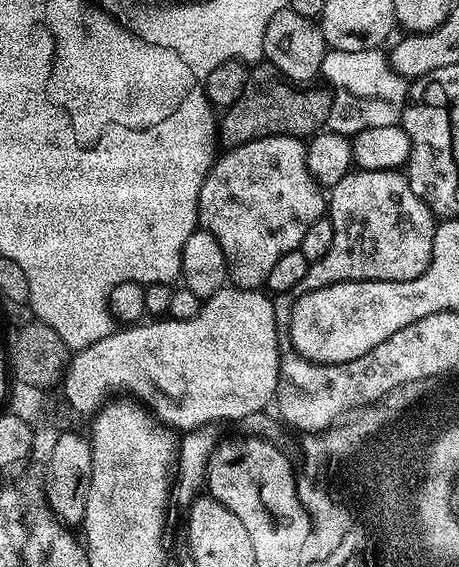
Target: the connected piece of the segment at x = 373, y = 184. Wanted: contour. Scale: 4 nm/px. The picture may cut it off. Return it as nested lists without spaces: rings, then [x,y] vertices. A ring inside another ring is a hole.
[[[353,169],[342,181],[338,181],[330,189],[326,199],[326,215],[334,225],[334,245],[330,245],[330,253],[322,257],[319,263],[309,263],[306,277],[290,294],[279,296],[275,300],[277,324],[287,324],[292,318],[292,304],[326,285],[341,283],[347,279],[369,279],[370,281],[410,281],[424,272],[432,264],[432,250],[436,236],[437,216],[420,199],[408,183],[407,174],[399,170],[366,171]]]

